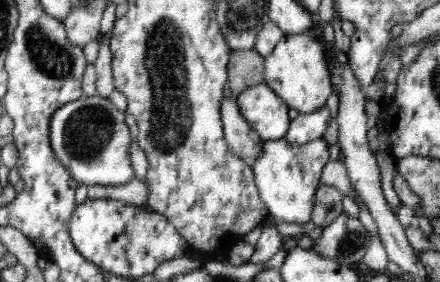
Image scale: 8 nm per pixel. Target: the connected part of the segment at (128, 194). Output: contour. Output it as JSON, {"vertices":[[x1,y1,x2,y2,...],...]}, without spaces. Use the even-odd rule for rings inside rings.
{"vertices":[[138,177,122,186,87,186,88,199,114,199,126,204,144,205,148,198,148,185]]}

